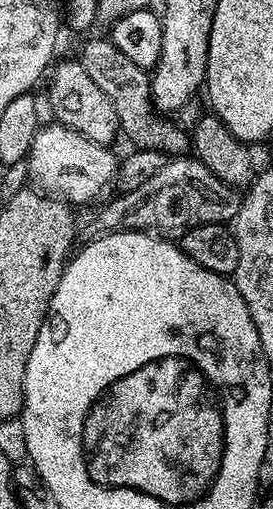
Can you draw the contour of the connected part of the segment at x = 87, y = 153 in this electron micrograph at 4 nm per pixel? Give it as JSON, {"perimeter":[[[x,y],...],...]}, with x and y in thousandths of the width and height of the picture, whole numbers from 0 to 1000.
{"perimeter":[[[179,238],[128,261],[114,293],[99,306],[106,352],[154,377],[238,393],[256,403],[326,399],[385,365],[410,361],[429,348],[432,306],[399,299],[403,291],[377,281],[352,281],[275,253],[234,250],[227,242]]]}

